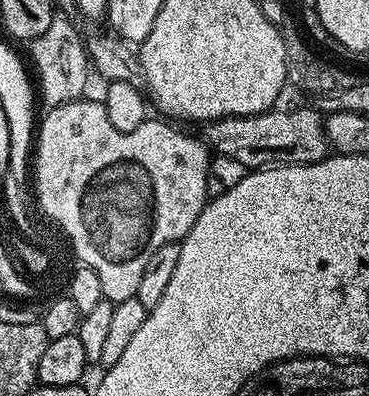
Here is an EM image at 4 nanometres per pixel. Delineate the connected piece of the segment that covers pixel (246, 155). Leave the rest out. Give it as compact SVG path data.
M273 108L265 114L219 118L203 127L202 138L213 151L244 168L263 168L294 162L320 162L329 157L330 147L324 135L324 119L319 109Z

